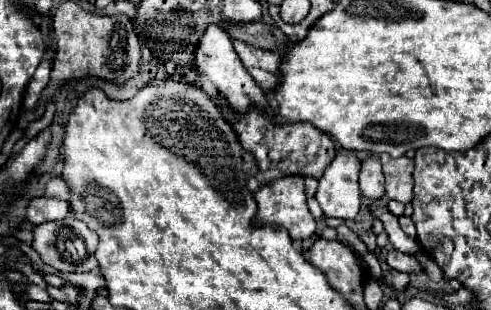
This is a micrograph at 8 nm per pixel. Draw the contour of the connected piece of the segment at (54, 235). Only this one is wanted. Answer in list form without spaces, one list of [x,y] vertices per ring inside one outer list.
[[[67,217],[63,221],[53,221],[53,223],[41,223],[33,231],[33,249],[39,253],[41,261],[57,271],[93,271],[99,267],[95,259],[95,249],[97,249],[97,233],[91,231],[83,221]]]

